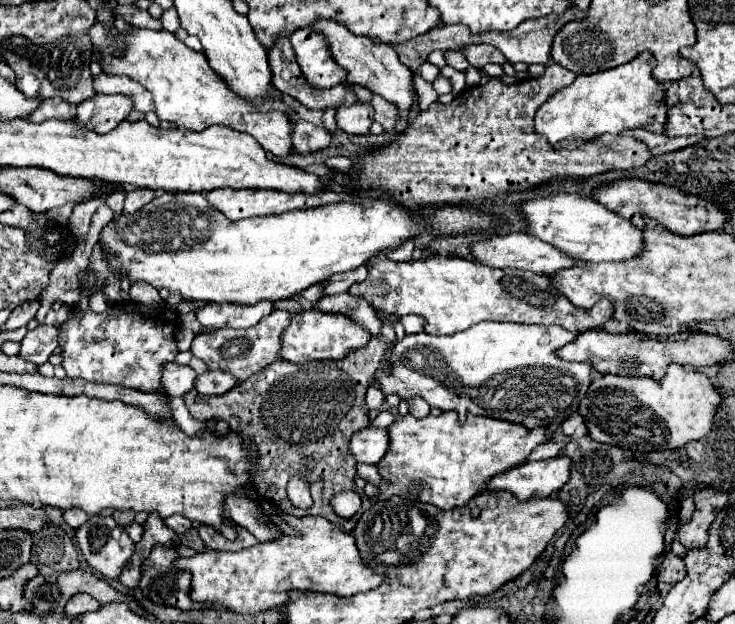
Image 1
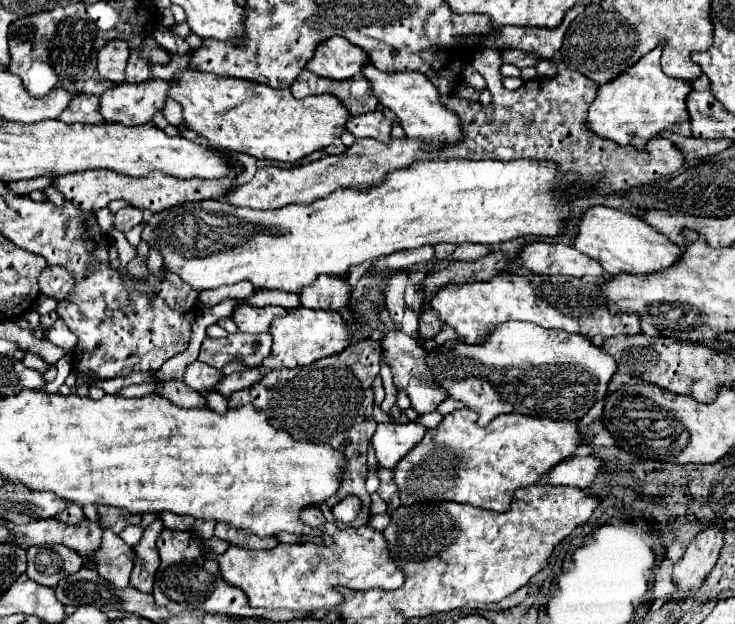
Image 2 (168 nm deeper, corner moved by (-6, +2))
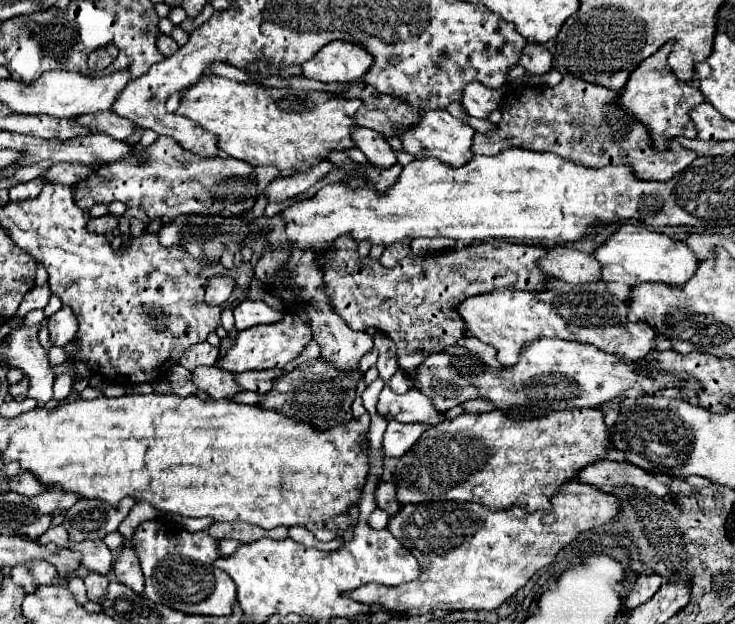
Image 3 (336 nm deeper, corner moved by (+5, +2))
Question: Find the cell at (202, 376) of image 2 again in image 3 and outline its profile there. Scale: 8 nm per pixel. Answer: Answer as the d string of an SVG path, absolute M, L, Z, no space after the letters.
M201 366L193 372L193 382L197 388L205 390L211 398L233 398L237 392L243 392L243 388L235 382L233 374Z

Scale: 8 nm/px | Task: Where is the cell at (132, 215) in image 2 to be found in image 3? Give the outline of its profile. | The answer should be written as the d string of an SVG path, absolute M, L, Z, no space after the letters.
M101 216L101 218L91 218L87 222L87 230L93 234L109 234L117 228L117 218L115 216Z

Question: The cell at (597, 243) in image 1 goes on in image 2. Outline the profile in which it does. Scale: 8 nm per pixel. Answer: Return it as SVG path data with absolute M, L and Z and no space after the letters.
M592 206L582 214L578 220L576 236L572 238L572 246L582 254L598 260L608 274L650 274L672 266L680 256L680 248L656 232L652 226L648 226L644 220L606 206Z

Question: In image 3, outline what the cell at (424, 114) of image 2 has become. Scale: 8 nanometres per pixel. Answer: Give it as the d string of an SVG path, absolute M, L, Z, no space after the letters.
M429 110L429 114L421 114L421 122L417 126L413 126L413 130L401 132L401 142L403 142L403 150L413 156L437 158L439 162L449 164L451 168L461 168L473 158L473 152L471 152L473 134L475 134L475 130L469 124L465 124L459 118L453 118L449 112L445 112L445 110L431 112Z

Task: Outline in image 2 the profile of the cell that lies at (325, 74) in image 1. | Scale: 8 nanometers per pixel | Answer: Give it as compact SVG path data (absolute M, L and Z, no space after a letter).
M332 36L326 42L318 44L306 68L322 78L348 80L360 74L360 68L364 62L368 62L368 56L364 54L364 50L352 46L346 38Z

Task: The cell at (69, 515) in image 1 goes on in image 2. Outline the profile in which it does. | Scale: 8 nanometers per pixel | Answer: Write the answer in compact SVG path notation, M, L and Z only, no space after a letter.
M68 504L66 510L62 510L56 518L62 520L62 522L66 522L66 524L78 524L78 522L82 522L86 516L84 516L84 512L82 512L82 506Z

